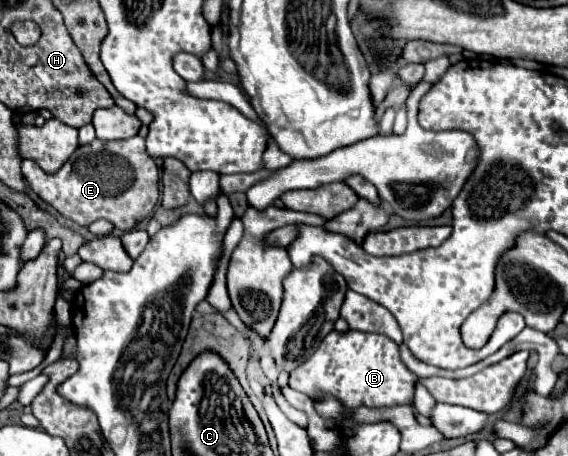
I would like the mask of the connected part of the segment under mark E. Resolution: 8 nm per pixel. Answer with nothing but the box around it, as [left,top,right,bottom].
[22,136,158,230]

